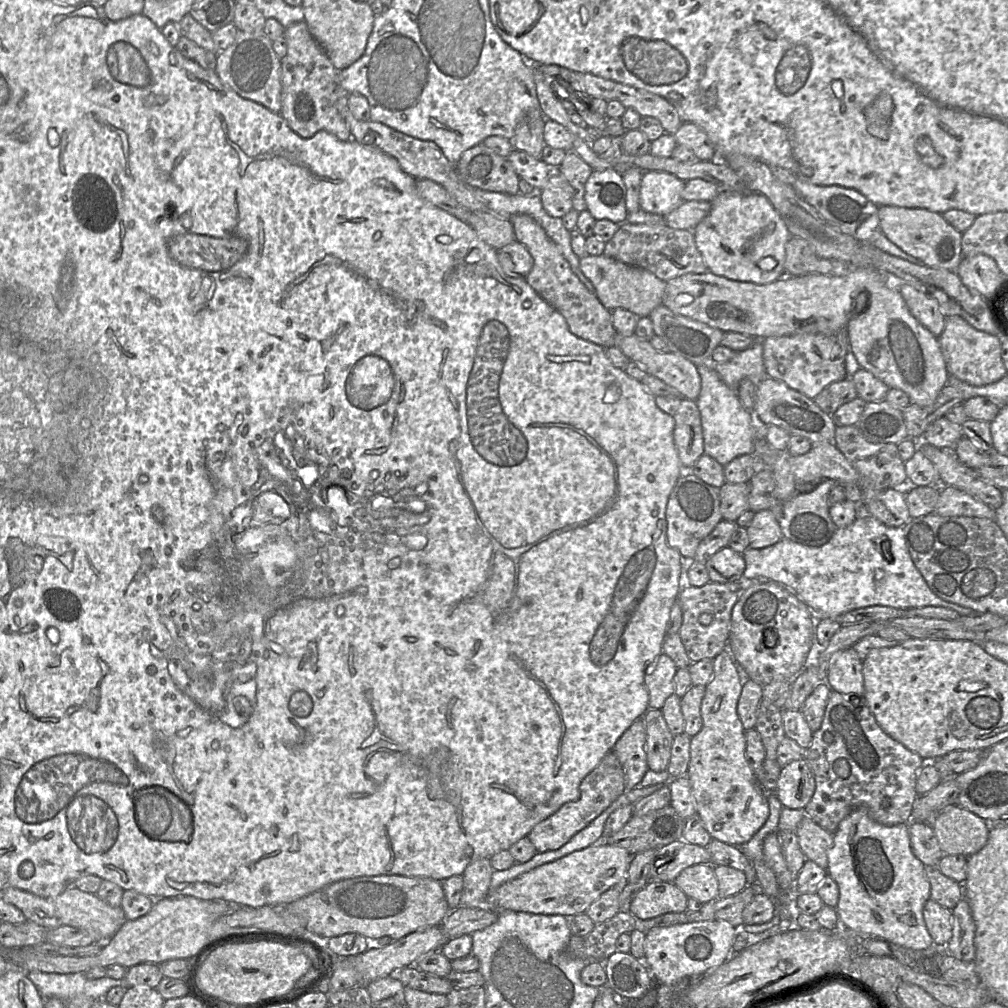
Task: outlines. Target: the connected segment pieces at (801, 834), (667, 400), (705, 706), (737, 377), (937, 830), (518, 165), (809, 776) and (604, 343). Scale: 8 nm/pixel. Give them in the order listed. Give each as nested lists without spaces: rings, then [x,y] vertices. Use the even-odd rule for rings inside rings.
[[[807,815],[801,820],[795,833],[806,859],[827,870],[827,852],[833,845],[833,833],[826,831]]]
[[[655,396],[655,403],[674,419],[673,440],[679,460],[684,470],[690,470],[704,454],[701,416],[696,400]]]
[[[729,649],[713,659],[713,676],[705,686],[701,703],[701,730],[691,737],[687,778],[691,784],[696,814],[714,840],[743,846],[769,817],[767,796],[746,758],[745,730],[737,714],[741,677]]]
[[[755,339],[750,347],[736,352],[727,362],[713,363],[712,368],[730,388],[736,390],[744,378],[759,382],[767,376],[763,363],[762,340]]]
[[[958,804],[939,811],[929,823],[945,855],[969,857],[987,843],[991,824]]]
[[[514,149],[507,157],[520,179],[525,180],[530,185],[543,189],[554,169],[541,159],[536,159],[531,155]]]
[[[806,759],[784,766],[777,782],[776,797],[783,807],[804,810],[815,792],[815,778]]]
[[[517,214],[509,219],[514,227],[516,241],[527,248],[534,261],[525,278],[527,283],[565,318],[574,335],[603,348],[615,346],[616,330],[613,327],[611,311],[580,281],[556,243],[531,216]]]

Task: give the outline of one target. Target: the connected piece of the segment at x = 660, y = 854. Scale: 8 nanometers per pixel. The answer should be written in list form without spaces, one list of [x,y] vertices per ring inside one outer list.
[[[675,841],[655,850],[649,881],[673,882],[683,869],[700,863],[710,863],[706,847]]]

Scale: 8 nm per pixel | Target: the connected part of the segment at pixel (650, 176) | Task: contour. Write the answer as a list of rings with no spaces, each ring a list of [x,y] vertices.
[[[661,171],[644,172],[639,195],[640,208],[647,212],[665,216],[685,202],[681,197],[684,186],[685,181],[673,174]]]

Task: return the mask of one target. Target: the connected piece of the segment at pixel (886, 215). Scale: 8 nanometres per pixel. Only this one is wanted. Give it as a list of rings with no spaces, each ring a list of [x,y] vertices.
[[[880,206],[879,225],[884,235],[909,255],[920,259],[924,265],[956,271],[962,261],[962,233],[950,225],[941,213],[922,208]]]

